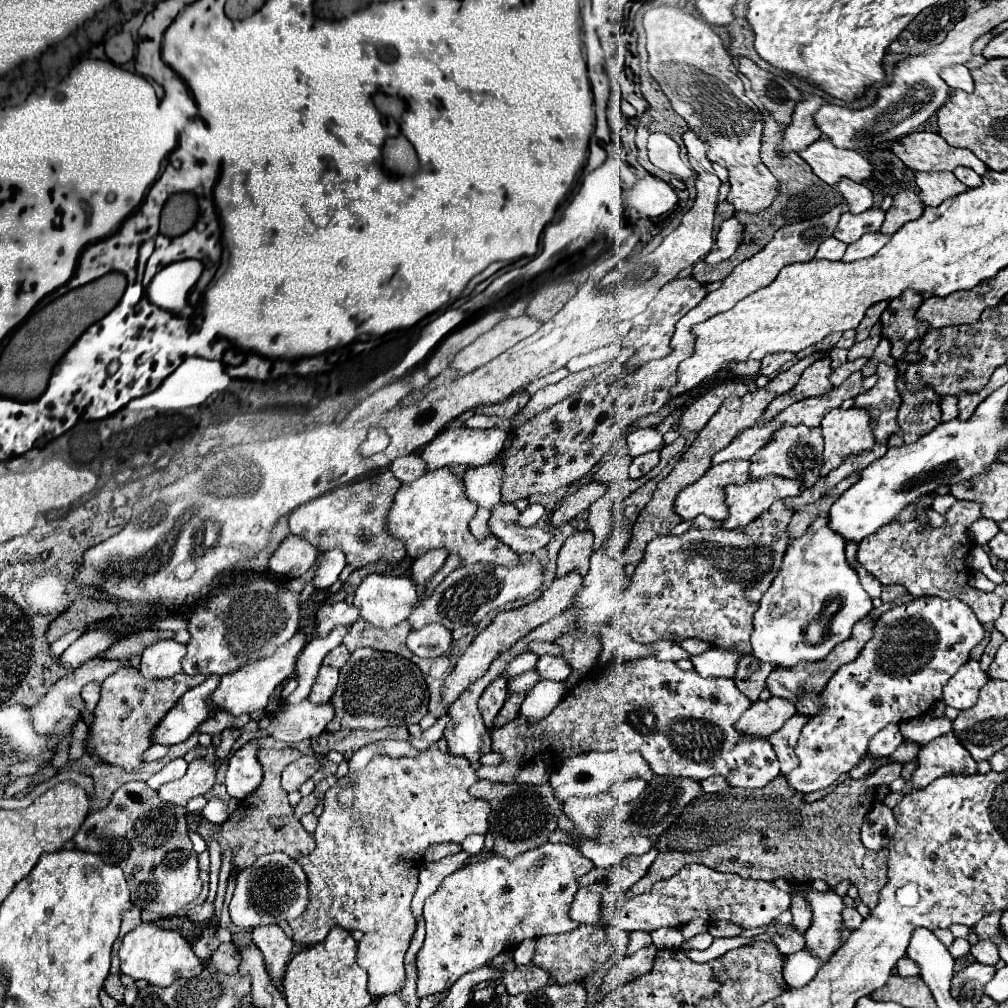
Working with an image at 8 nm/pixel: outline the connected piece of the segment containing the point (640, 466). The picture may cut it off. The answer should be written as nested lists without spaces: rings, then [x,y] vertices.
[[[652,451],[652,453],[644,453],[632,459],[630,465],[630,479],[638,479],[642,475],[646,475],[652,467],[656,467],[660,461],[660,451]]]

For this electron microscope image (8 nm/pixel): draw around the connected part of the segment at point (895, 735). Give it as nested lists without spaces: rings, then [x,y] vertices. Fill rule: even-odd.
[[[888,725],[884,727],[884,731],[876,733],[876,737],[872,737],[872,743],[868,745],[868,753],[874,757],[888,757],[896,751],[896,747],[904,741],[904,737],[900,735],[898,725]]]

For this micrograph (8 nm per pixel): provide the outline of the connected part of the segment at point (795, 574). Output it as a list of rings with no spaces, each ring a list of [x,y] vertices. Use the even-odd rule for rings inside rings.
[[[818,517],[800,539],[788,545],[780,573],[760,599],[760,609],[754,615],[754,631],[750,637],[752,655],[762,663],[774,663],[782,669],[792,669],[798,661],[822,661],[840,641],[850,637],[854,623],[866,617],[870,609],[870,595],[862,589],[858,573],[846,563],[844,539],[834,535],[834,531],[828,531],[826,517]],[[830,601],[838,605],[838,611],[828,623],[826,641],[812,647],[812,643],[806,641],[806,627],[822,615]]]

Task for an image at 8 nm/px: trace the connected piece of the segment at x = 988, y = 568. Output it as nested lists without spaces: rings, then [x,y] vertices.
[[[976,545],[976,547],[974,547],[974,553],[968,555],[968,563],[970,563],[970,567],[972,567],[974,571],[982,571],[982,573],[984,573],[988,579],[992,579],[996,585],[1004,583],[1002,573],[992,567],[992,563],[990,563],[986,551],[984,551],[980,545]]]

